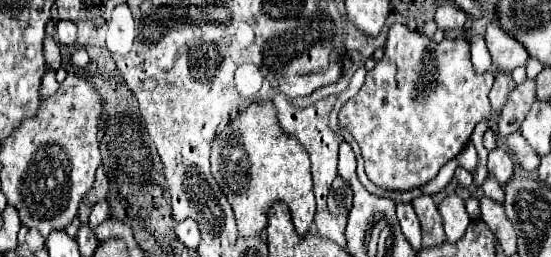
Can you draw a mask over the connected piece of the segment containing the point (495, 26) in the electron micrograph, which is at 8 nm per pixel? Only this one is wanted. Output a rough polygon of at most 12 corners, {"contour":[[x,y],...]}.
{"contour":[[499,22],[487,26],[485,40],[493,70],[511,74],[529,54],[503,34]]}

